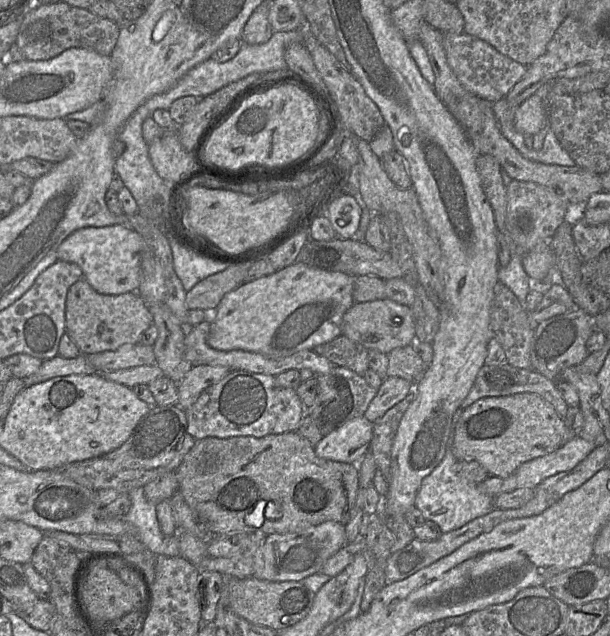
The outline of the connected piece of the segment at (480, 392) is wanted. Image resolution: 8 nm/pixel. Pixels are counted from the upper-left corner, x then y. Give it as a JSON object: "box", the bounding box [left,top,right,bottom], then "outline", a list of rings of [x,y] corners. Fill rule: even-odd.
{"box":[460,362,568,420],"outline":[[[507,362],[498,365],[483,365],[479,370],[476,380],[467,397],[460,407],[466,409],[477,400],[485,397],[509,396],[518,393],[537,394],[550,403],[558,415],[565,420],[568,413],[568,405],[556,386],[556,381],[550,380],[533,369],[514,367]]]}

